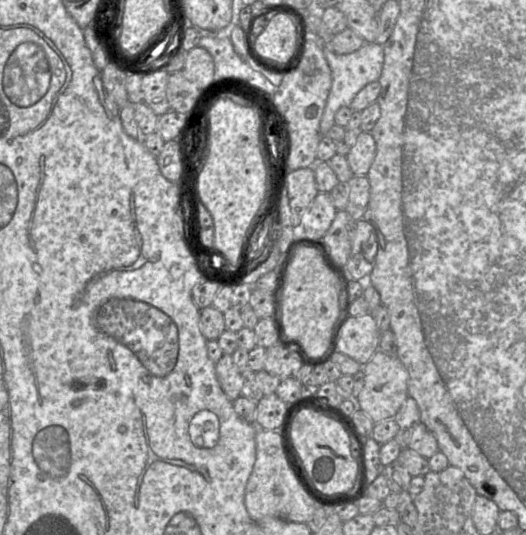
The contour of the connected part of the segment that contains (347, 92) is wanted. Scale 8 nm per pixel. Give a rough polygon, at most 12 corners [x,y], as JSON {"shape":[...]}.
{"shape":[[383,45],[345,55],[322,49],[332,75],[319,125],[324,136],[337,111],[379,80]]}

